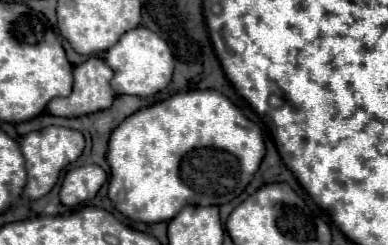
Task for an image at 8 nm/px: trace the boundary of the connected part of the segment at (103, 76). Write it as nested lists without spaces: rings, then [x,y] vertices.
[[[98,56],[74,66],[74,88],[66,98],[52,98],[48,102],[48,112],[52,116],[72,118],[94,114],[112,106],[114,92],[110,88],[110,78],[114,72]]]

